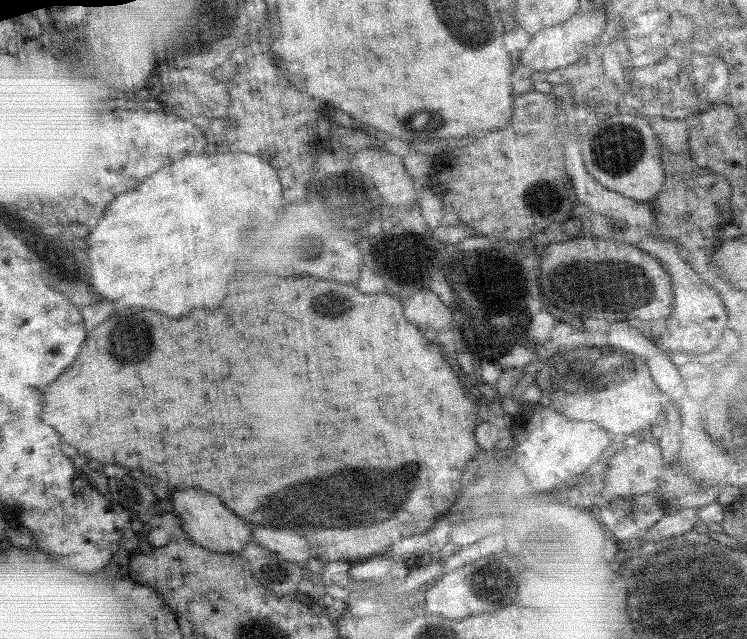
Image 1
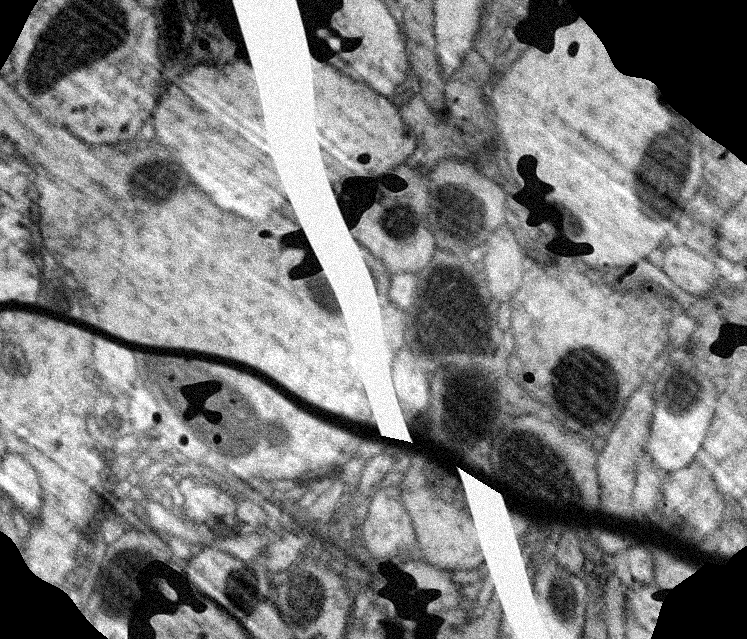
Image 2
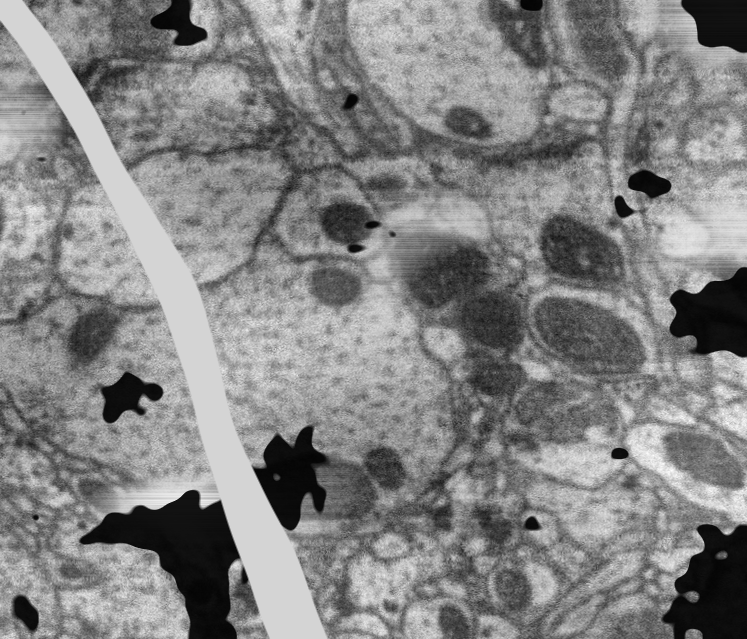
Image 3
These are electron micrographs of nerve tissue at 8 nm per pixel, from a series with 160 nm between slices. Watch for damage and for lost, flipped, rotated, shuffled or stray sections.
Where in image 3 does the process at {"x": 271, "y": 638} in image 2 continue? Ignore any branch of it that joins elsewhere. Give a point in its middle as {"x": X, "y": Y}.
{"x": 494, "y": 632}

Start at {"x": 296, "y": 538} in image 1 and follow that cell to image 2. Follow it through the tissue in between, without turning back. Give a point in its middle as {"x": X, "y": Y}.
{"x": 143, "y": 410}

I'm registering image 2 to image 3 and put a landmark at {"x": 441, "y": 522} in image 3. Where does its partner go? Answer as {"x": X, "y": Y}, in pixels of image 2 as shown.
{"x": 284, "y": 510}

